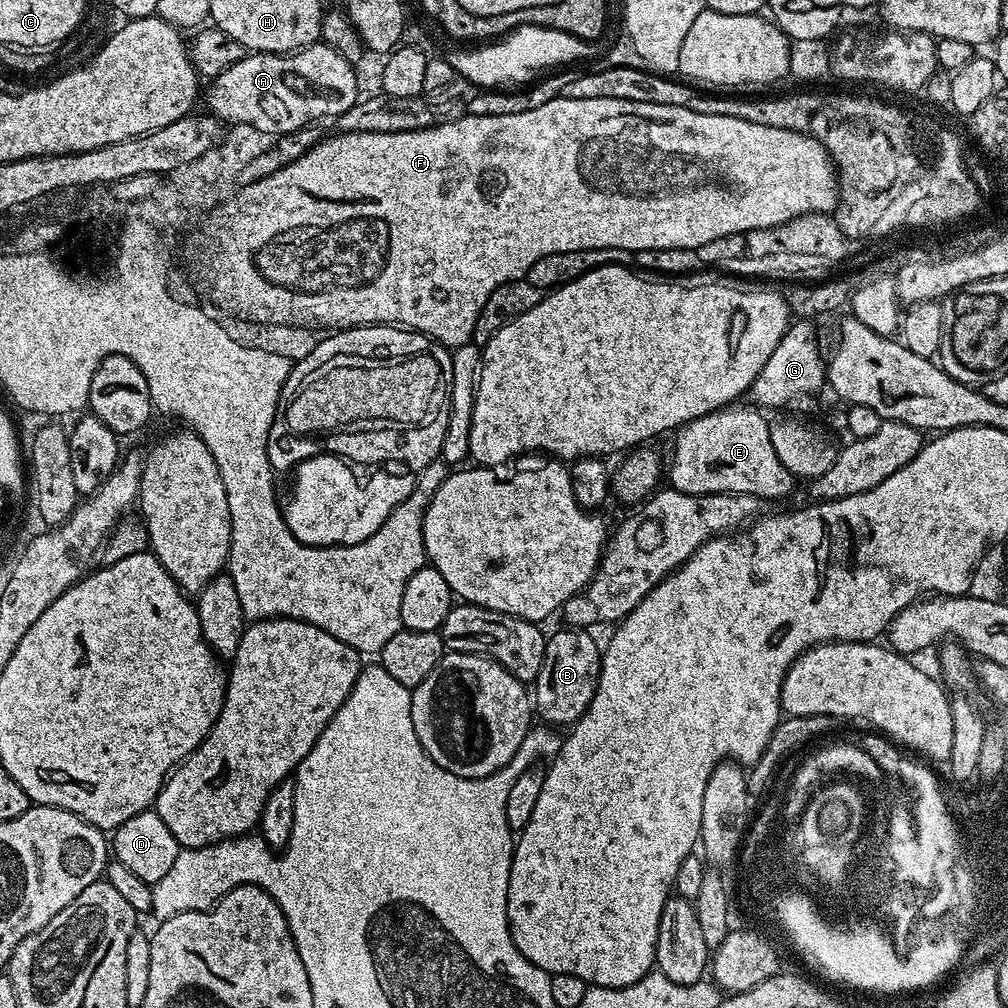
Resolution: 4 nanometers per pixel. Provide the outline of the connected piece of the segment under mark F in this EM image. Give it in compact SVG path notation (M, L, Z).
M563 94L554 97L550 102L542 102L542 106L534 106L530 110L522 110L522 114L465 114L454 121L445 124L436 124L432 128L406 130L405 132L342 132L337 131L336 136L328 136L317 139L310 151L302 154L294 162L282 166L274 174L262 178L258 182L245 183L237 191L235 203L228 207L228 216L220 220L220 228L216 228L216 236L220 236L220 256L212 260L212 276L207 276L203 281L208 288L208 296L223 311L230 316L235 311L245 315L256 317L260 320L279 320L285 323L297 324L348 324L351 328L363 328L386 324L399 326L409 330L423 332L425 336L431 336L433 340L451 350L461 348L463 344L471 341L474 334L474 326L478 322L478 314L482 314L482 306L486 306L486 298L511 280L523 280L527 277L530 266L538 262L538 258L546 258L546 254L558 254L559 252L581 252L582 250L594 250L595 248L613 248L614 250L626 250L630 253L641 252L642 250L666 250L667 248L701 248L706 242L714 242L714 238L726 238L734 234L746 232L757 232L763 228L773 228L779 224L790 222L799 216L808 216L812 212L821 214L835 213L836 208L836 182L838 186L838 172L834 167L832 157L819 140L811 134L786 130L778 126L758 126L758 122L746 122L744 118L730 118L726 114L698 114L688 107L662 106L654 102L630 102L626 98L570 98Z

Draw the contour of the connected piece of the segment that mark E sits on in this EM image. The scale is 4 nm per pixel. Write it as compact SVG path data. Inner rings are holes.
M729 406L721 408L719 412L707 412L705 416L700 416L697 420L691 420L689 424L683 425L675 433L676 445L672 448L672 461L667 461L666 464L666 480L673 488L677 488L679 492L685 492L686 494L718 494L719 492L734 492L737 496L755 496L761 501L767 502L767 500L776 500L779 496L788 496L792 492L792 483L794 483L794 477L791 472L788 471L788 467L780 461L780 453L774 450L773 443L770 442L770 430L768 429L768 420L765 417L760 417L761 413L757 411L755 407L747 406L748 408L736 408L740 406Z

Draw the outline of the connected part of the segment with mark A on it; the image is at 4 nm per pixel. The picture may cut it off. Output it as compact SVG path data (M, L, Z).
M323 42L311 44L308 48L302 48L299 52L289 52L281 54L278 52L253 52L244 55L238 62L234 62L234 66L230 66L230 70L222 70L222 74L211 77L209 86L206 88L206 96L208 92L208 108L207 111L215 116L221 122L229 120L232 126L243 126L253 133L263 134L265 137L279 138L285 136L287 132L293 132L299 128L309 127L313 122L311 120L320 120L323 116L332 116L338 118L346 110L350 110L358 102L358 95L356 96L356 71L357 69L350 62L346 62L346 58L342 58L342 54L338 54L338 50L334 50L331 46Z

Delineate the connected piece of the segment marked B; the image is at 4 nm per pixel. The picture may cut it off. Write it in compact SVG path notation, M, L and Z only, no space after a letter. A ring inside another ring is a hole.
M564 626L561 627L561 632L556 632L549 635L546 639L546 654L542 658L542 670L538 670L538 678L534 682L534 708L535 711L538 713L539 719L540 716L545 725L548 726L557 726L556 724L565 724L565 726L571 726L576 723L577 720L582 718L582 714L585 710L588 709L590 706L590 702L594 698L594 690L598 686L598 678L600 677L600 658L602 655L602 648L601 645L596 645L596 640L594 637L591 636L591 631L588 630L581 630L575 626Z

